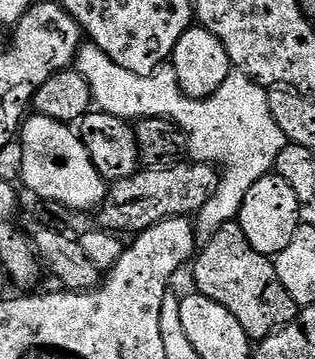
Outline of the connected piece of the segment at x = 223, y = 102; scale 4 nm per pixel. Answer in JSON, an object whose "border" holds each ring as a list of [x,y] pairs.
{"border":[[[90,44],[80,45],[73,66],[81,76],[85,76],[96,103],[111,102],[115,98],[116,103],[106,103],[108,114],[166,116],[183,131],[186,153],[194,161],[222,168],[215,195],[197,215],[197,234],[200,239],[210,238],[224,224],[238,219],[239,209],[249,188],[274,171],[277,156],[281,156],[281,152],[289,145],[270,112],[268,91],[245,74],[232,72],[215,94],[207,98],[191,98],[183,93],[168,71],[166,74],[166,69],[143,73],[134,68],[121,68],[121,64],[109,60],[101,48]]]}

